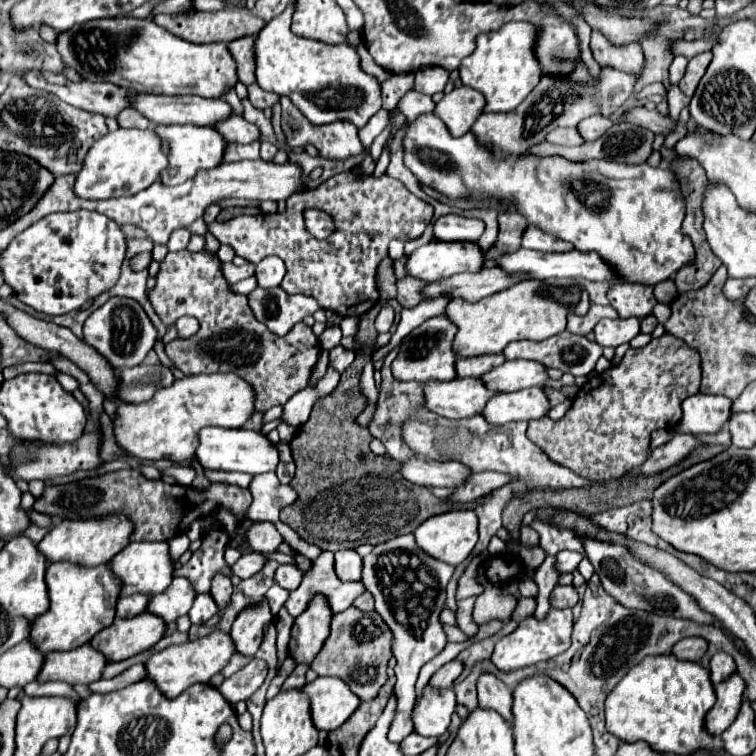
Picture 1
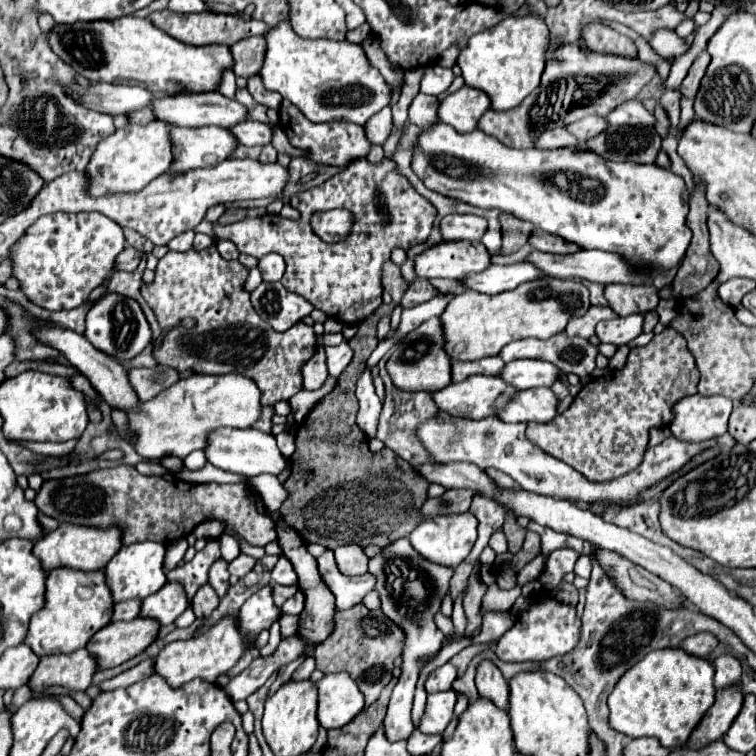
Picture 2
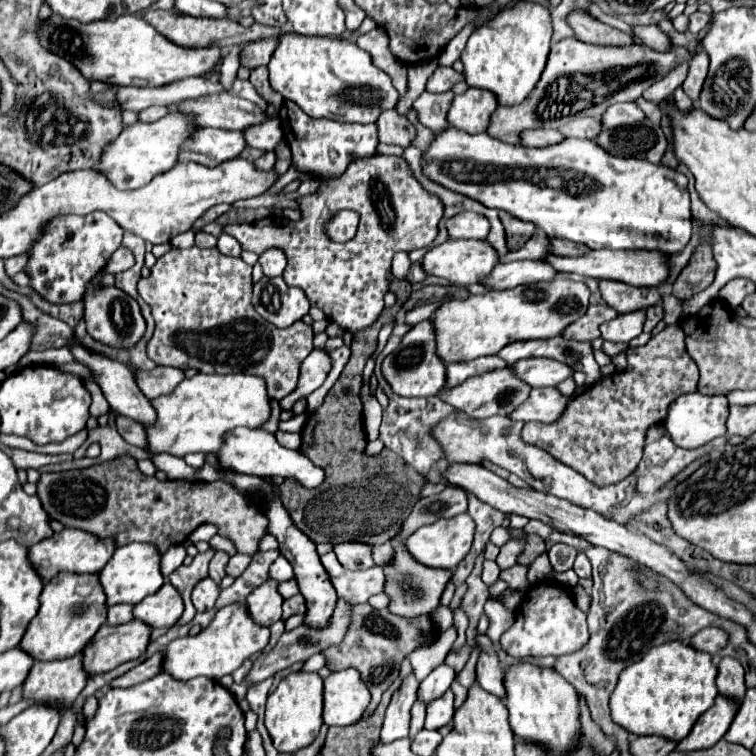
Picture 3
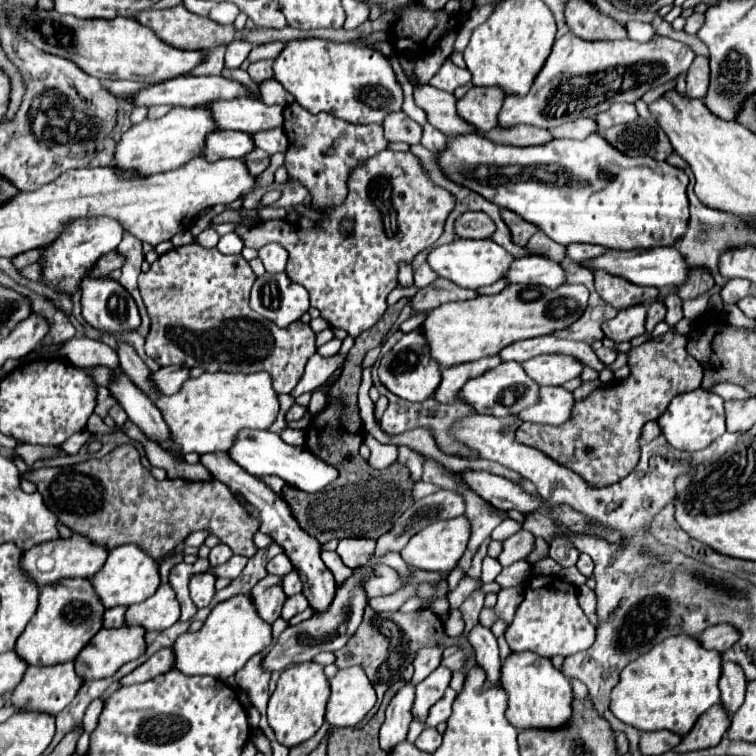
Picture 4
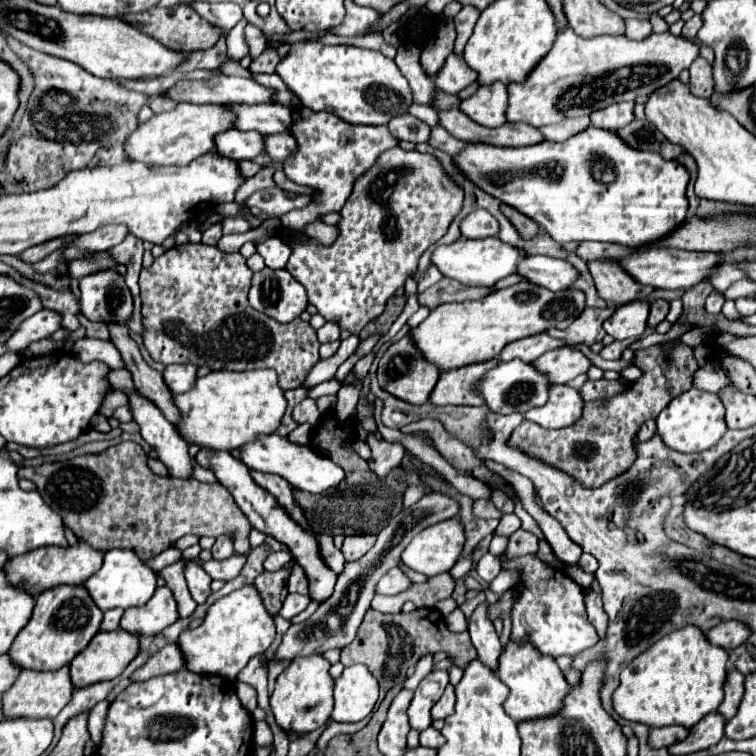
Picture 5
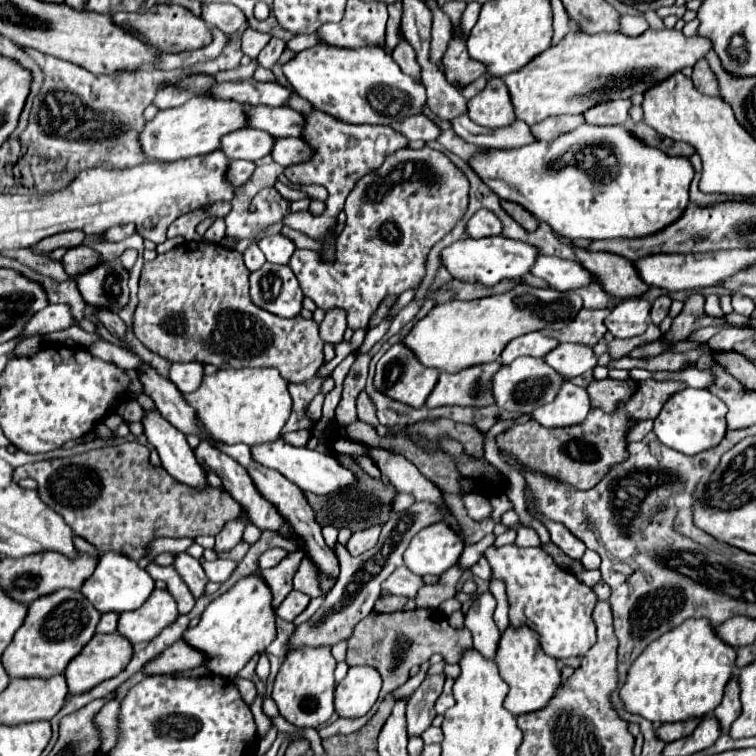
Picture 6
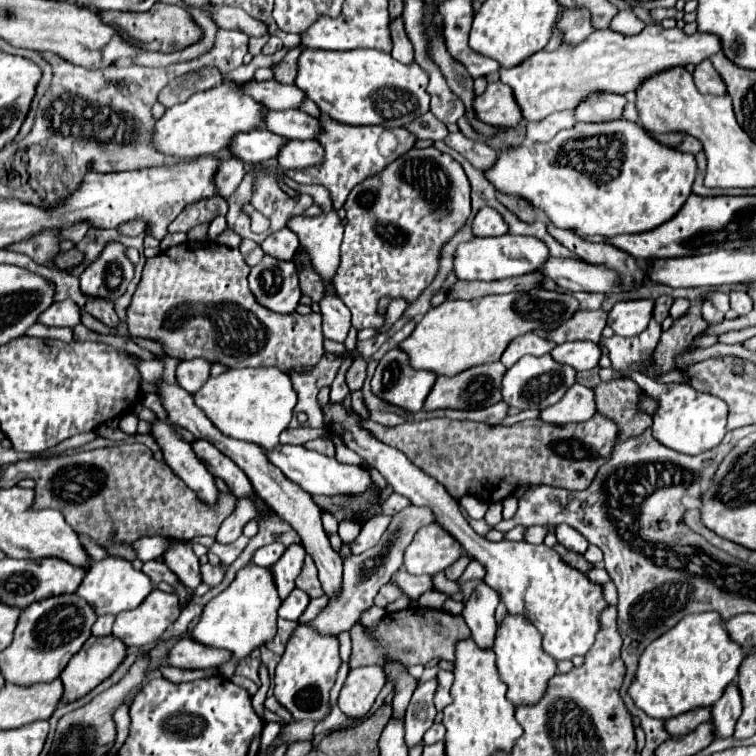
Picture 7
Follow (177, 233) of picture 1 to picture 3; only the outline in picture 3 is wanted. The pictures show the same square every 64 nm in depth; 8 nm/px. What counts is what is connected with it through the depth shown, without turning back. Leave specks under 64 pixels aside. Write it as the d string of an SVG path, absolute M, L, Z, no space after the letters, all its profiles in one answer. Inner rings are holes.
M188 230L182 234L175 236L170 241L170 244L173 248L190 248L195 244L195 233L192 230Z

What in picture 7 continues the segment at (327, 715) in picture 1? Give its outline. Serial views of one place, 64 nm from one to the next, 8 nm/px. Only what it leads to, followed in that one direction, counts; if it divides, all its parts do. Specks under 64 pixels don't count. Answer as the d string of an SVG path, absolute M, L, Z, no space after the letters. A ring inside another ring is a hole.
M378 666L352 668L338 696L340 710L350 718L360 718L368 714L384 682L386 682L386 674Z

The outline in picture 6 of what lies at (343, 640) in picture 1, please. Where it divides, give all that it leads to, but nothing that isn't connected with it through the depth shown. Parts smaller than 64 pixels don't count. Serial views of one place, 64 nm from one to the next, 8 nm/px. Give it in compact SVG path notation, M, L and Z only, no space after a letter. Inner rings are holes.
M410 610L410 612L392 612L392 614L368 614L354 628L354 638L348 642L346 664L366 664L376 668L382 674L380 696L396 690L408 680L408 670L430 660L432 654L442 654L448 664L458 664L462 654L472 648L472 634L466 628L452 628L448 618L440 610Z

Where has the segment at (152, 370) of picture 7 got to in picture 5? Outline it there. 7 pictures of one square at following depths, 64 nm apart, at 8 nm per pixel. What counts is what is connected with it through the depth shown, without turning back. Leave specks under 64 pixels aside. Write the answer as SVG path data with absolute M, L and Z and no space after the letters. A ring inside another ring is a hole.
M80 338L72 344L72 354L84 364L96 360L96 362L104 362L112 370L122 368L122 356L116 352L116 346L106 340Z

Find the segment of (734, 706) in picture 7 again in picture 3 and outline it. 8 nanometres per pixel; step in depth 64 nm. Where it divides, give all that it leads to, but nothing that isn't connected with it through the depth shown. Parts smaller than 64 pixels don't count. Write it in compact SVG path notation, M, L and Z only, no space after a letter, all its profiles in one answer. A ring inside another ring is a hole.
M722 658L718 664L718 676L716 676L718 692L742 702L746 686L744 686L744 668L736 658Z

